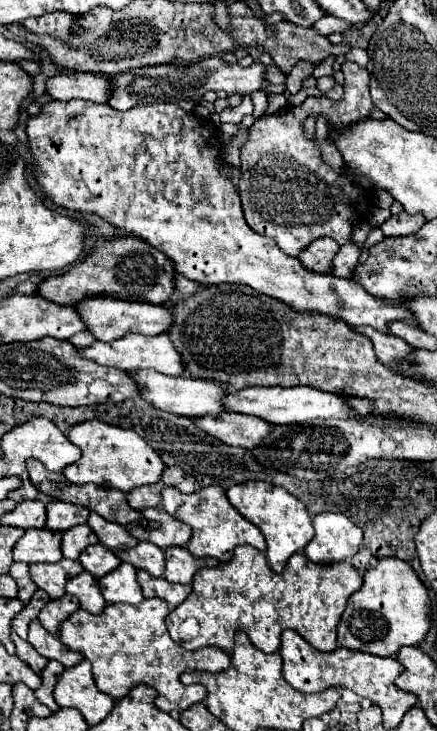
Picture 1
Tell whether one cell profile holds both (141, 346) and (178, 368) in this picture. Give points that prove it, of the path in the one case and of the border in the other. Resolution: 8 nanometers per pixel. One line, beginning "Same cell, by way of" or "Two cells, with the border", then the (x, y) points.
Same cell, by way of (154, 362)

